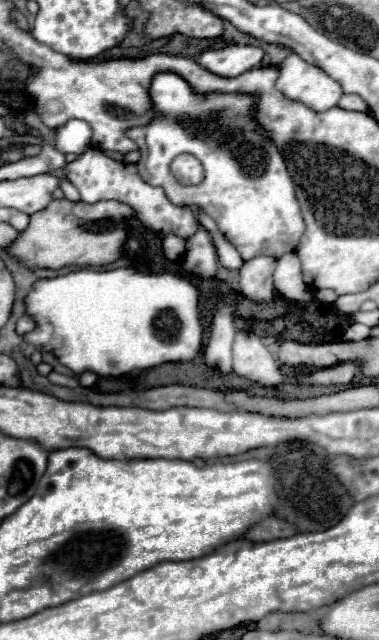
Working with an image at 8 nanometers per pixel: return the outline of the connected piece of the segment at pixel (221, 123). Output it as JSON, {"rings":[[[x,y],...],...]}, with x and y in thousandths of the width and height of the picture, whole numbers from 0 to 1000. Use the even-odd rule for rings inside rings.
{"rings":[[[420,113],[398,125],[393,153],[414,181],[404,181],[388,197],[340,200],[330,206],[346,219],[361,222],[372,238],[372,250],[361,253],[367,275],[388,281],[388,288],[409,288],[430,294],[456,319],[520,325],[520,328],[536,328],[546,338],[557,338],[573,347],[578,363],[625,388],[641,406],[662,406],[689,397],[736,403],[752,394],[773,394],[794,366],[805,363],[805,347],[794,338],[789,316],[778,309],[778,291],[757,269],[757,256],[736,231],[715,219],[715,213],[704,213],[673,188],[678,150],[673,147],[583,147],[583,144],[525,147],[472,116]],[[483,238],[509,241],[541,263],[541,281],[525,291],[467,288],[446,269],[451,250]]]}

